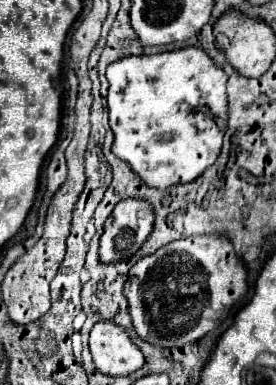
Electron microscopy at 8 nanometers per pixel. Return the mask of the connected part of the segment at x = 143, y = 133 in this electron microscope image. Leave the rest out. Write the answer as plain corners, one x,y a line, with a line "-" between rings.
186,46
186,48
180,48
180,50
172,50
172,52
160,52
160,54
140,54
140,56
124,56
116,62
112,62
108,68
106,68
106,78
110,82
110,88
108,88
108,110
110,110
110,126
112,126
112,132
116,136
114,140
114,146
112,146
112,152
120,158
120,160
126,160
134,172
142,178
142,182
146,186
152,186
152,188
158,188
158,190
164,190
164,188
170,188
174,184
186,184
186,182
192,182
196,180
208,166
214,164
214,160
218,158
220,150
222,150
222,142
224,142
224,134
226,134
226,118
228,118
228,94
226,94
226,82
228,82
228,74
222,70
222,66
218,66
202,48
198,46

